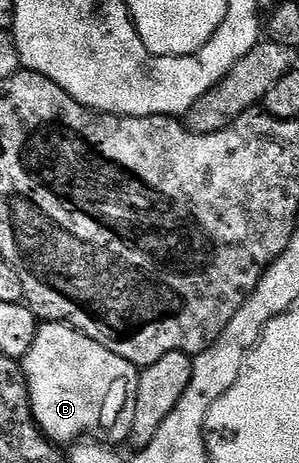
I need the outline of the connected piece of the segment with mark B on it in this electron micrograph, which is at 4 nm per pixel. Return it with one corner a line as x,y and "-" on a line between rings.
44,321
37,326
34,345
30,353
24,355
22,366
36,423
53,443
71,445
91,437
109,445
120,445
123,439
125,442
131,436
140,371
130,361
118,357
118,353
106,349
106,345
94,341
69,323

